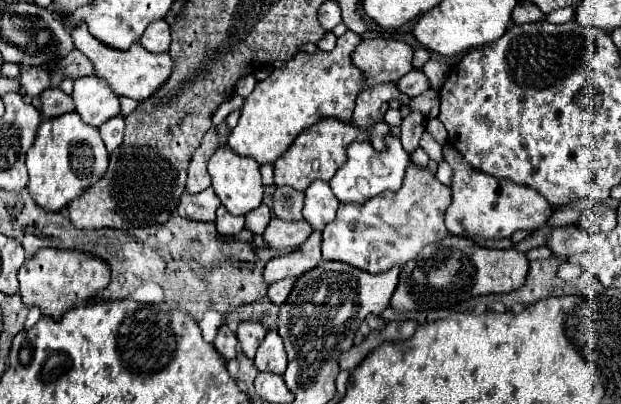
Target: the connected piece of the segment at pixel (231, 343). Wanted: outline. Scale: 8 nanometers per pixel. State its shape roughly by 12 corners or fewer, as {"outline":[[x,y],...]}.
{"outline":[[227,325],[219,327],[215,349],[225,361],[235,357],[237,337]]}

